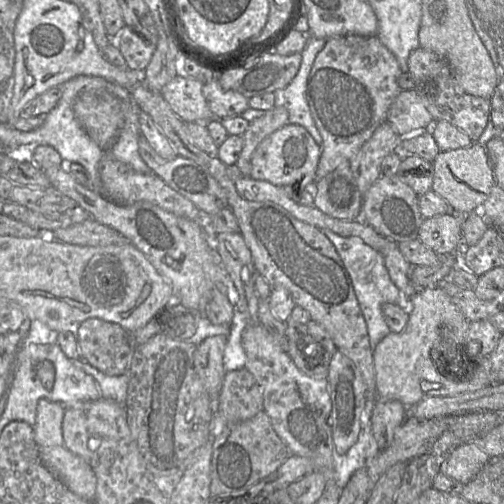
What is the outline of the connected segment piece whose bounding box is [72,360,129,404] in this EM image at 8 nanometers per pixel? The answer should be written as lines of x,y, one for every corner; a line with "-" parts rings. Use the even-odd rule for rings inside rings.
84,360
72,361
78,368
93,377
93,379
97,383
102,398
114,400
119,404
126,403
129,381
128,374
108,376
92,367

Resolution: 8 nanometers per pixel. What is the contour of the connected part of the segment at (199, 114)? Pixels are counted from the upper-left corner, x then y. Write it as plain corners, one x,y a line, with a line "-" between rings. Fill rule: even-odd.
176,76
161,90
161,95
171,110
185,123
208,122
212,117
204,96
203,83
188,76

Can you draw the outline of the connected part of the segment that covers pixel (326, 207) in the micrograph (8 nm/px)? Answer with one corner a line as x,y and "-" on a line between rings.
342,164
313,185
313,203
323,213
344,221
362,217
364,195
350,168

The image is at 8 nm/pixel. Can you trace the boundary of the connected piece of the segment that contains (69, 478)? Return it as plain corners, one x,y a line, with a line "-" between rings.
41,399
37,403
36,421
33,426
34,439
44,466
60,480
72,493
94,503
96,495
96,476
91,466
80,456
69,451
63,442
62,422
65,407
59,403

